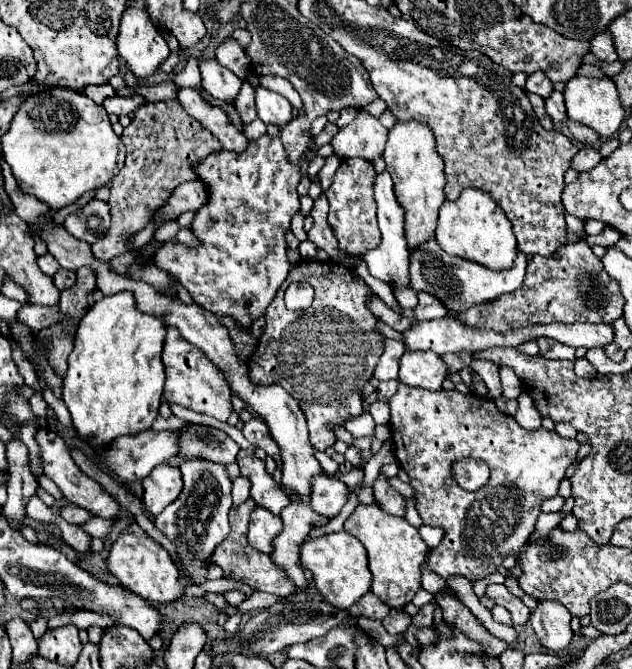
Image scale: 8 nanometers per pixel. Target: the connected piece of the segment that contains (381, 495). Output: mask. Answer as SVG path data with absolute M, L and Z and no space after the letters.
M388 480L374 482L372 494L374 502L378 502L378 506L384 506L384 512L392 516L404 516L404 498L394 488L390 488Z

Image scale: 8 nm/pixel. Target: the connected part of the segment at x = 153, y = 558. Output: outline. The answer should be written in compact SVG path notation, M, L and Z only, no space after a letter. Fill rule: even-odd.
M132 524L130 528L126 528L126 532L118 536L118 540L110 548L110 554L106 558L106 564L108 564L108 572L114 578L118 578L118 582L122 586L126 586L128 590L140 594L142 598L146 598L150 602L160 602L160 604L174 602L174 600L178 600L184 594L190 594L192 597L202 597L205 592L223 594L230 590L240 590L247 597L250 597L255 591L250 586L246 586L246 584L235 582L224 577L207 580L200 586L180 582L180 572L174 566L170 554L160 544L156 544L154 540L150 540L150 536L142 528L138 528L136 524ZM128 534L134 536L134 540L128 540Z

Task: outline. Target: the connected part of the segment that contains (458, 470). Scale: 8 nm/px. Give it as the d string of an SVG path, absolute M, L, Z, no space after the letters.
M464 458L452 464L452 476L460 488L468 492L480 490L490 480L490 468L478 458Z

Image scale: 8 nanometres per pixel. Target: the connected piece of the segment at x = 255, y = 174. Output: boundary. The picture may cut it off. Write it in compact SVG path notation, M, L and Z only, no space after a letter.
M268 134L256 140L248 140L248 148L244 152L228 152L228 150L212 152L200 162L196 162L192 170L196 178L204 182L208 192L208 202L196 212L190 224L190 232L198 238L200 246L190 248L180 242L168 242L164 246L172 248L162 246L160 250L156 250L152 260L160 270L172 274L190 292L196 304L210 310L222 322L222 326L226 326L234 342L236 356L240 358L242 364L248 364L248 358L256 350L256 338L252 338L246 330L252 326L254 320L264 316L268 304L276 296L276 290L282 286L290 270L288 244L284 234L290 228L292 216L300 210L296 186L302 178L302 172L288 160L280 136L272 138Z

